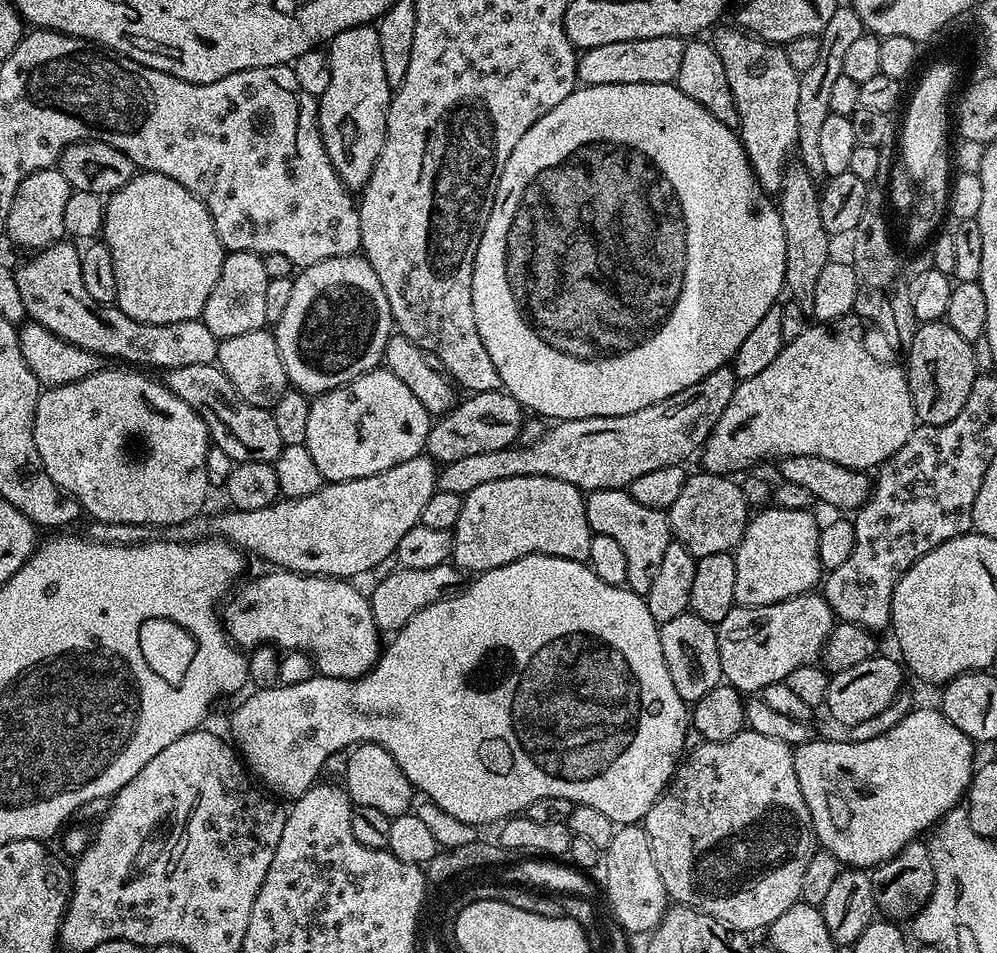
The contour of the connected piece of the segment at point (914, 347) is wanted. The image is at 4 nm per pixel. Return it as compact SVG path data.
M935 320L917 327L906 356L906 375L917 421L920 424L945 424L950 418L958 418L978 375L973 341L962 338L962 334L956 333L944 320Z

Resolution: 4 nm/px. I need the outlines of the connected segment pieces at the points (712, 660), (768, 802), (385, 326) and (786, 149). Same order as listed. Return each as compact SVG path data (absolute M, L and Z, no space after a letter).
M689 610L678 614L678 618L670 618L670 622L660 625L660 641L662 658L666 658L666 670L670 670L674 690L678 690L685 702L701 700L703 696L710 694L710 690L721 684L718 638L713 625L707 624Z
M751 730L739 732L726 742L717 744L700 742L697 745L693 752L691 749L683 757L664 793L644 815L642 827L652 847L654 866L658 866L658 874L662 874L662 886L666 886L669 897L675 903L684 904L687 908L696 908L707 916L720 920L729 928L736 929L737 932L753 934L752 932L758 931L759 928L760 931L766 930L775 920L782 918L782 914L786 914L790 906L794 906L800 900L802 877L806 874L806 866L810 866L810 858L818 851L810 810L806 806L806 798L802 798L802 786L798 786L798 774L794 774L793 745L778 742L778 738L766 738L766 734L758 734Z
M360 254L326 258L317 264L301 267L292 281L286 311L274 326L278 354L282 358L289 385L295 391L305 394L329 392L338 386L349 384L354 378L371 372L373 368L381 367L384 347L393 332L392 311L386 290L382 290L378 274L374 274L372 267Z
M717 27L716 37L711 37L710 43L718 50L718 58L722 58L722 66L738 106L738 135L752 173L765 193L776 194L782 186L784 168L793 159L800 143L798 90L801 73L790 66L788 53L781 45L769 44L739 27L731 27Z

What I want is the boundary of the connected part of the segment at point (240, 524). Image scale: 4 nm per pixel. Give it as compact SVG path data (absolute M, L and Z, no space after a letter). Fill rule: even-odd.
M421 454L402 462L385 472L379 472L366 478L350 480L342 484L325 483L314 494L306 498L290 500L277 499L276 503L266 506L262 510L227 510L221 516L208 516L201 514L192 520L181 524L173 524L167 529L166 536L169 540L191 542L205 538L219 538L236 545L245 553L253 552L264 560L269 560L269 565L285 572L298 572L306 576L330 576L333 578L356 578L371 573L372 568L395 553L398 541L406 530L420 523L422 509L426 502L435 494L437 489L438 465L431 456Z

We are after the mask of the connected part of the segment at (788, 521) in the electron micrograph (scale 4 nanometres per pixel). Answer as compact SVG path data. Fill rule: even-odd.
M768 506L765 512L760 512L751 517L744 531L740 545L734 549L736 569L734 570L734 598L741 608L754 606L770 606L774 602L782 602L786 598L807 596L812 588L821 583L822 569L818 558L818 538L822 527L821 521L812 517L813 513L807 508L802 510L786 510Z

